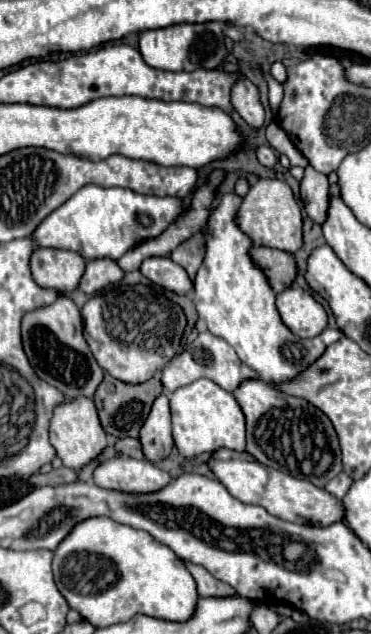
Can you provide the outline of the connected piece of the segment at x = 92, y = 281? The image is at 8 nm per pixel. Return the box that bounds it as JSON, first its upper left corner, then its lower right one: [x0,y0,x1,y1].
[79,260,125,294]

